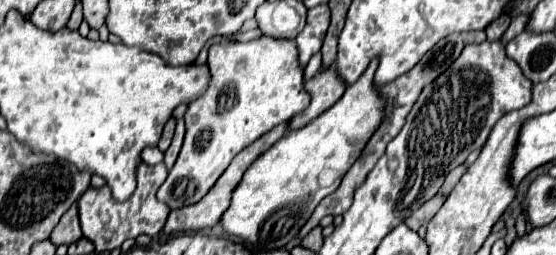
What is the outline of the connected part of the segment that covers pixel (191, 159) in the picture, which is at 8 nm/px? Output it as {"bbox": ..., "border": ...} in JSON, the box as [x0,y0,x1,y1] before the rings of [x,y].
{"bbox":[157,36,309,210],"border":[[[261,36],[251,42],[213,44],[207,64],[211,70],[209,90],[189,104],[183,148],[157,192],[157,198],[171,210],[199,202],[245,146],[309,106],[295,40]]]}

